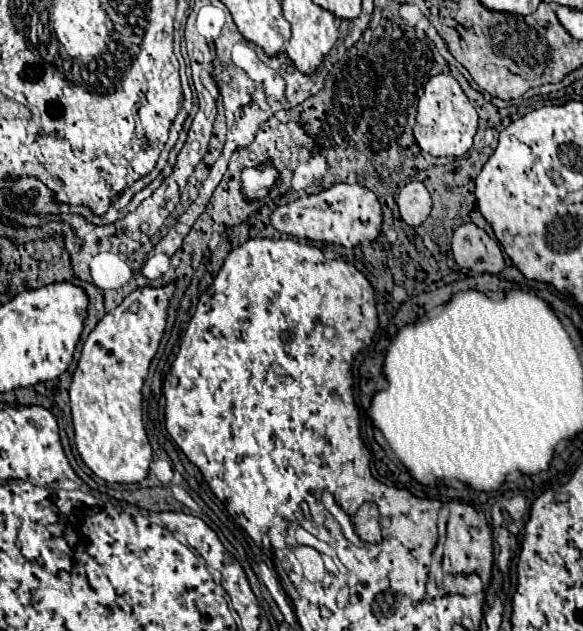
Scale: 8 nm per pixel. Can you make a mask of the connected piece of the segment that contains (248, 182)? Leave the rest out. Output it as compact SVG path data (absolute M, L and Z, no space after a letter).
M259 166L259 168L247 168L241 174L243 180L243 190L251 200L263 198L269 188L275 184L277 180L277 172L269 166Z

